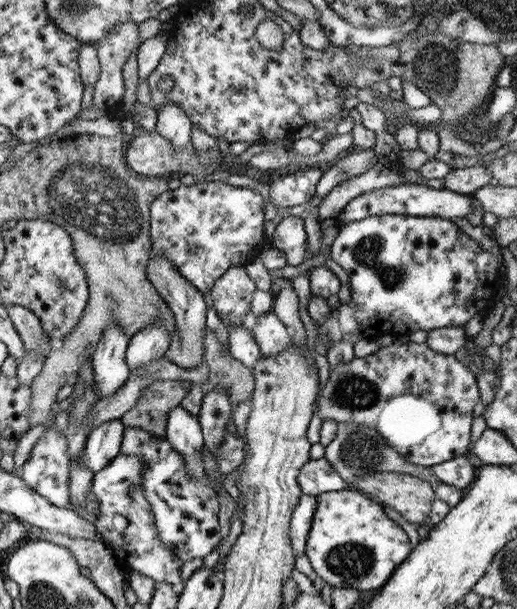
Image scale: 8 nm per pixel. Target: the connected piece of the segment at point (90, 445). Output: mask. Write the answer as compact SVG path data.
M119 420L101 422L85 439L85 447L77 459L79 466L87 466L95 473L103 469L117 454L123 439L123 423Z

